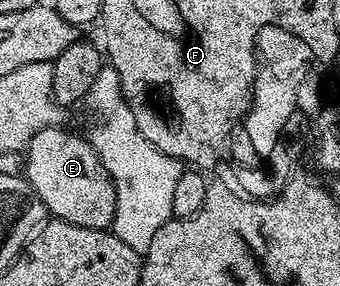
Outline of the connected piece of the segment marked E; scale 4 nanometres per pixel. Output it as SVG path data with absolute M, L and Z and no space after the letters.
M65 126L42 127L26 144L24 178L36 189L40 201L55 219L88 229L106 229L114 222L116 189L108 169L92 149L89 138L65 131Z

